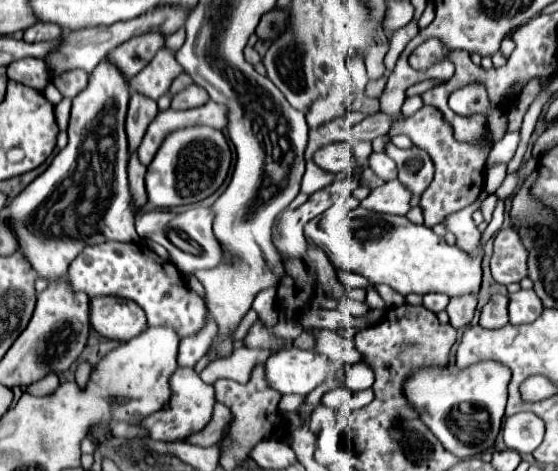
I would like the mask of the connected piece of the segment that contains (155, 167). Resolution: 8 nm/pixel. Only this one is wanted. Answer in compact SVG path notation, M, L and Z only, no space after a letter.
M193 126L171 132L153 162L147 166L145 188L147 208L173 208L183 204L195 204L211 196L227 178L231 164L231 152L225 136L209 126Z

